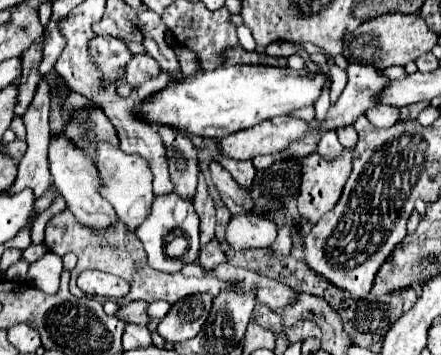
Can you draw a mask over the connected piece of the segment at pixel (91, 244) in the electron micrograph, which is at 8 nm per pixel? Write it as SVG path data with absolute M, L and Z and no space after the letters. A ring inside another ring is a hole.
M63 210L61 214L53 216L47 222L45 244L49 246L51 252L55 252L59 256L63 256L67 252L77 254L79 260L77 260L77 266L71 272L71 284L69 284L71 294L75 294L75 296L79 296L79 288L75 286L77 276L83 270L87 270L87 268L95 268L95 270L103 270L103 272L115 274L115 276L119 276L119 278L123 278L123 280L127 280L131 284L131 290L125 296L125 302L145 300L145 302L151 304L155 300L167 300L169 304L175 304L179 298L191 296L191 294L211 294L211 296L217 296L221 290L227 290L227 284L235 292L247 292L247 294L253 292L257 302L269 306L273 312L279 312L279 308L287 306L291 302L291 298L295 298L295 292L289 286L285 286L285 284L281 284L277 280L271 280L271 278L267 278L263 274L257 274L253 270L237 268L237 266L233 266L229 262L227 264L219 264L215 270L203 270L199 266L199 262L193 262L193 264L187 264L177 274L157 272L157 270L147 266L147 256L145 256L145 250L139 244L139 238L133 232L129 232L127 226L123 226L123 222L113 226L113 230L109 230L105 236L97 236L97 234L91 234L85 226L81 226L69 210Z

